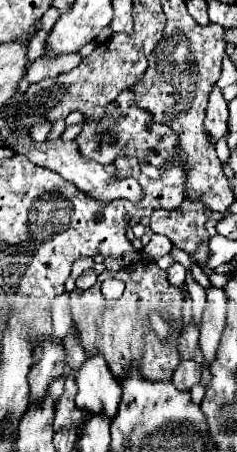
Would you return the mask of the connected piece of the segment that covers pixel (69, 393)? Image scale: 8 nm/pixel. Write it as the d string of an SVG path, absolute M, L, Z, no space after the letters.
M67 375L65 377L65 391L55 403L55 417L53 417L53 431L61 429L71 429L77 427L89 413L79 409L75 405L75 377Z

